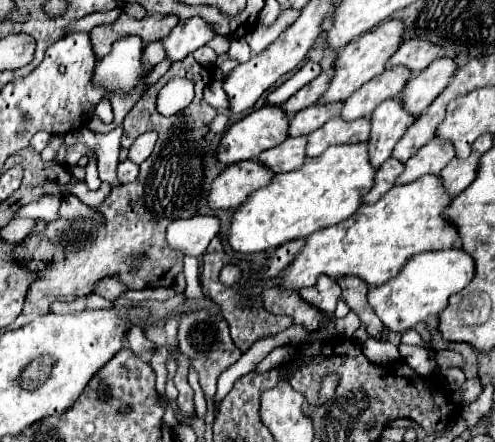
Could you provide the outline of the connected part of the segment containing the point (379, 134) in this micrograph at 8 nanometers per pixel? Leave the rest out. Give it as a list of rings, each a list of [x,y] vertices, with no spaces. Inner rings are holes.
[[[389,99],[381,103],[371,115],[371,135],[367,139],[371,165],[377,169],[389,159],[395,143],[403,137],[405,129],[415,119],[401,107],[399,99]]]

